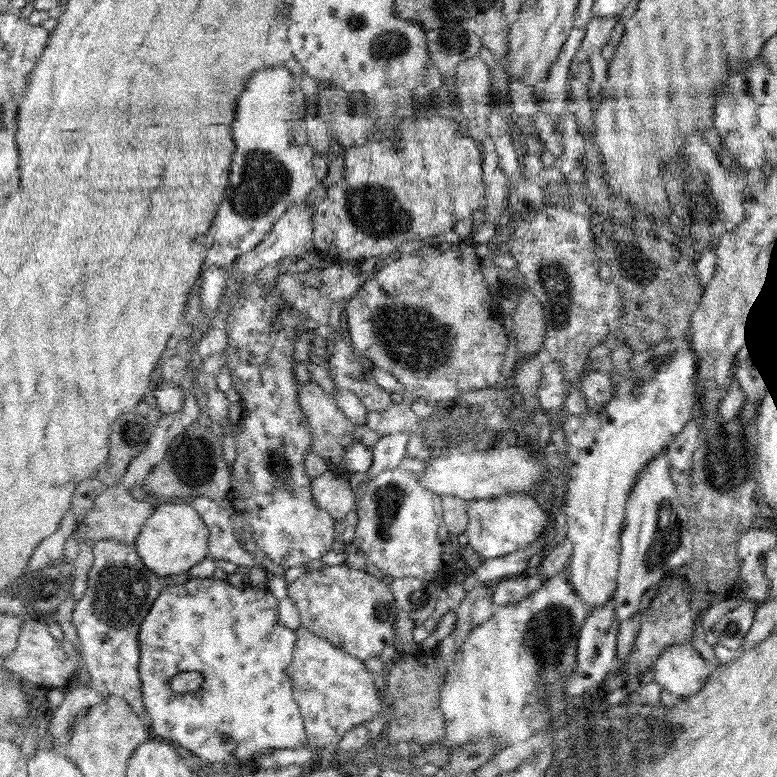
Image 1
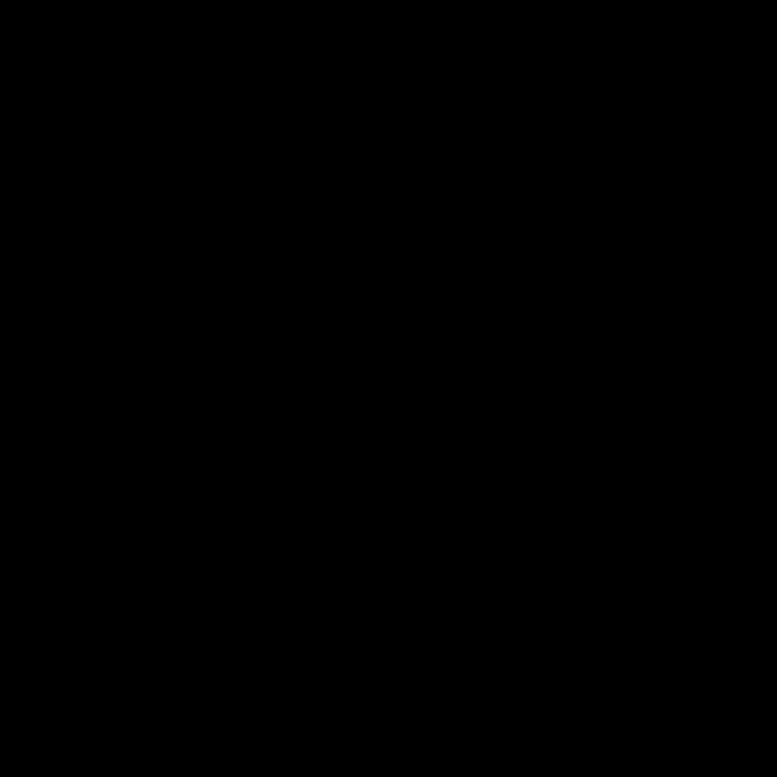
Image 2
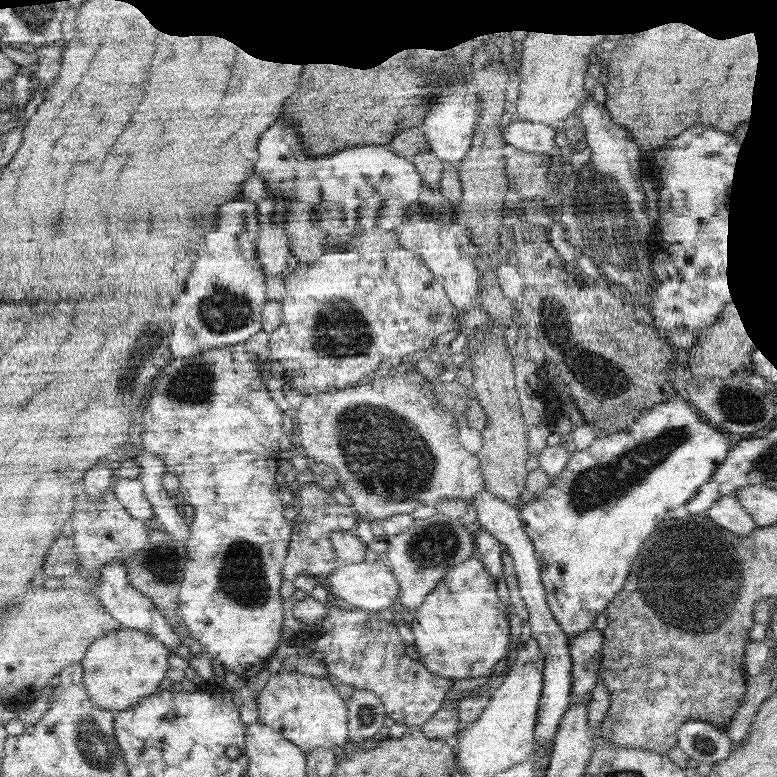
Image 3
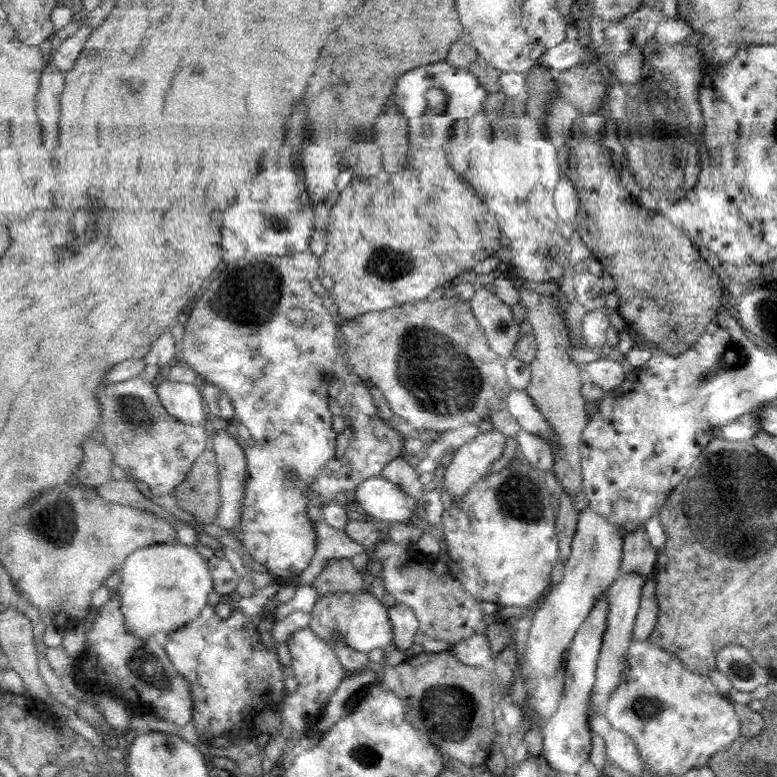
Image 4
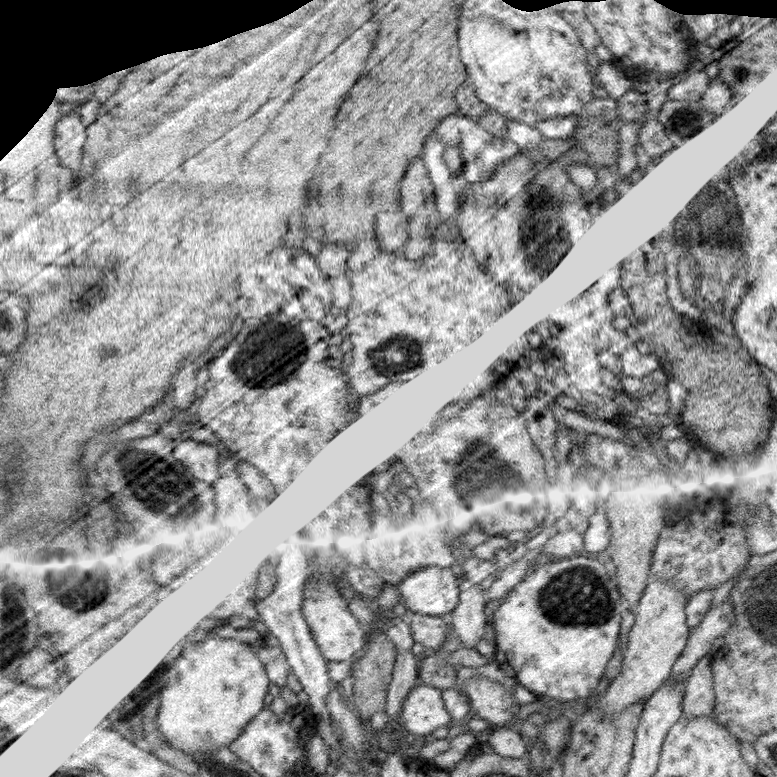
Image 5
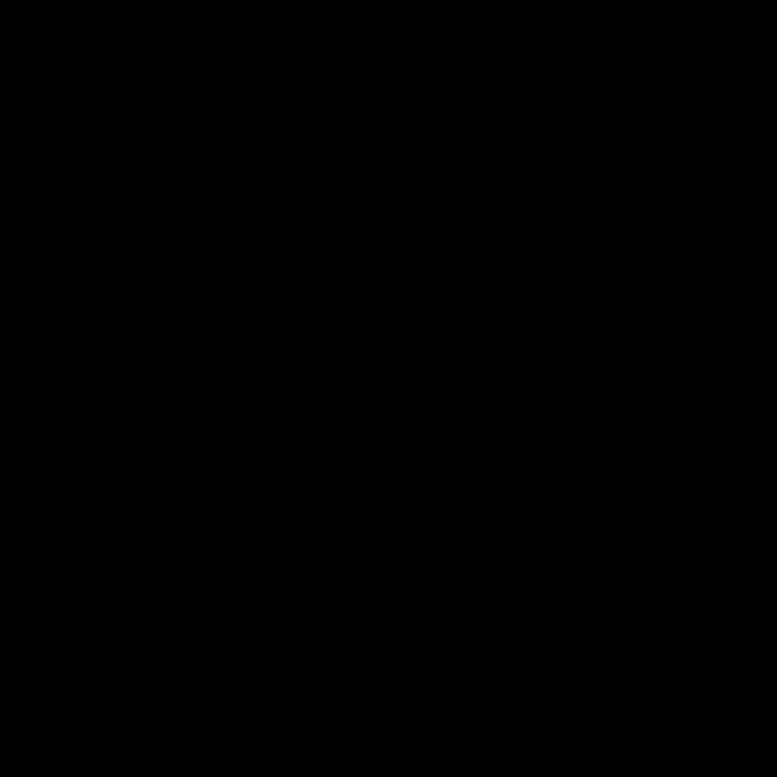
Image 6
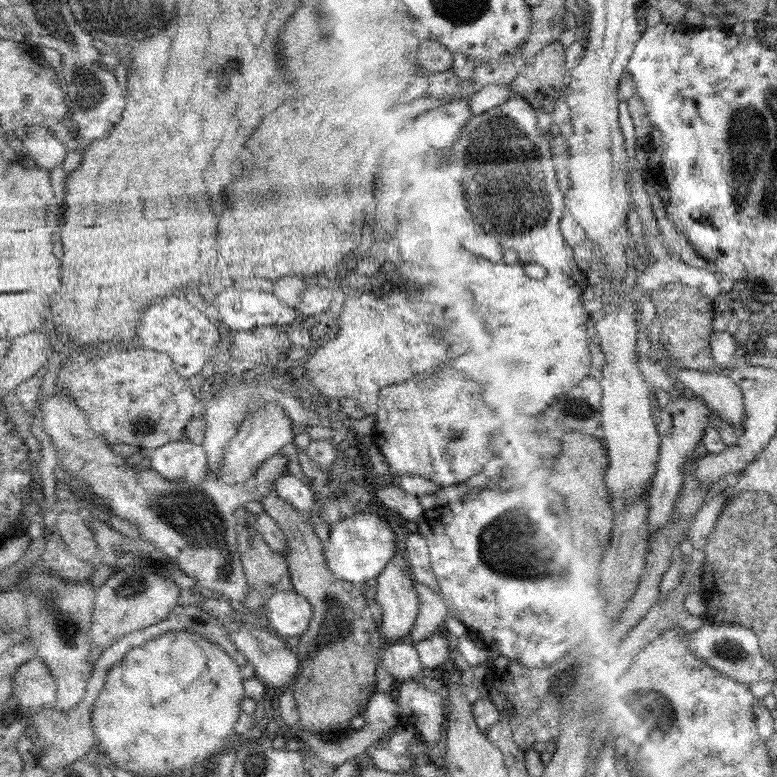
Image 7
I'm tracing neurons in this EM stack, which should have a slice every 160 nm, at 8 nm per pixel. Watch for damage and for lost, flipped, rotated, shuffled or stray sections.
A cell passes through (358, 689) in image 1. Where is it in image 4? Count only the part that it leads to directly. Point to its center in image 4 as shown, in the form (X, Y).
(316, 668)

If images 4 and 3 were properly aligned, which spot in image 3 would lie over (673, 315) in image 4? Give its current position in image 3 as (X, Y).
(621, 390)

